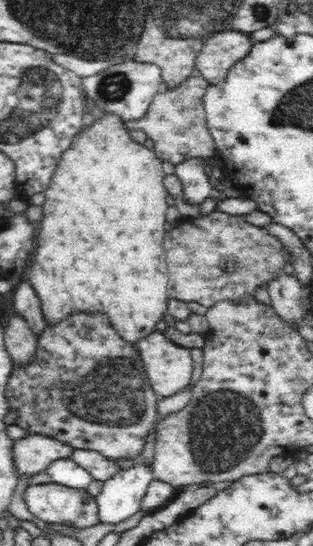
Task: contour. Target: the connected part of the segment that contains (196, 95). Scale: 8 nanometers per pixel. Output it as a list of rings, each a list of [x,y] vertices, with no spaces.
[[[194,74],[178,87],[161,90],[154,96],[148,114],[137,121],[126,121],[125,129],[144,131],[146,137],[154,142],[156,157],[162,161],[178,165],[191,157],[208,158],[216,155],[216,144],[210,135],[203,106],[203,97],[210,85],[204,77]]]

